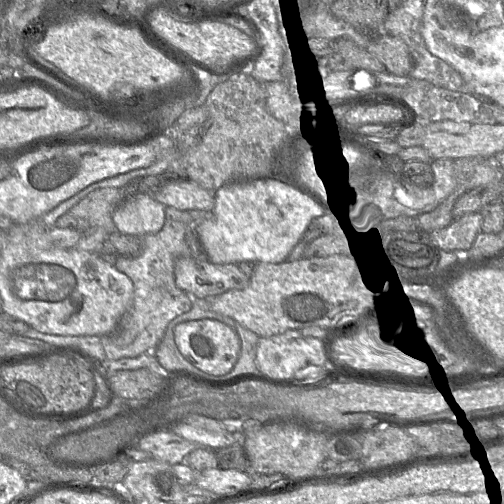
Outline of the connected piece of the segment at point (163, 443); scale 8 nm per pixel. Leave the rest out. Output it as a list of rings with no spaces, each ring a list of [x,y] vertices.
[[[174,431],[154,433],[145,437],[139,444],[139,450],[169,464],[184,462],[186,456],[198,447],[201,446],[182,438]]]

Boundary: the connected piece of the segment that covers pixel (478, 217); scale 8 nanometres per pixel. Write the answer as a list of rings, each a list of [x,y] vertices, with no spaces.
[[[480,212],[467,213],[455,218],[448,226],[428,232],[433,244],[445,251],[468,251],[482,232],[483,217]]]

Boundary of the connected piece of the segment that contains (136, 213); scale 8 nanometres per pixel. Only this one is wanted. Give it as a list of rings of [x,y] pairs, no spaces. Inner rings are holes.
[[[137,193],[124,200],[113,213],[120,233],[145,236],[159,232],[166,222],[165,206],[149,193]]]

